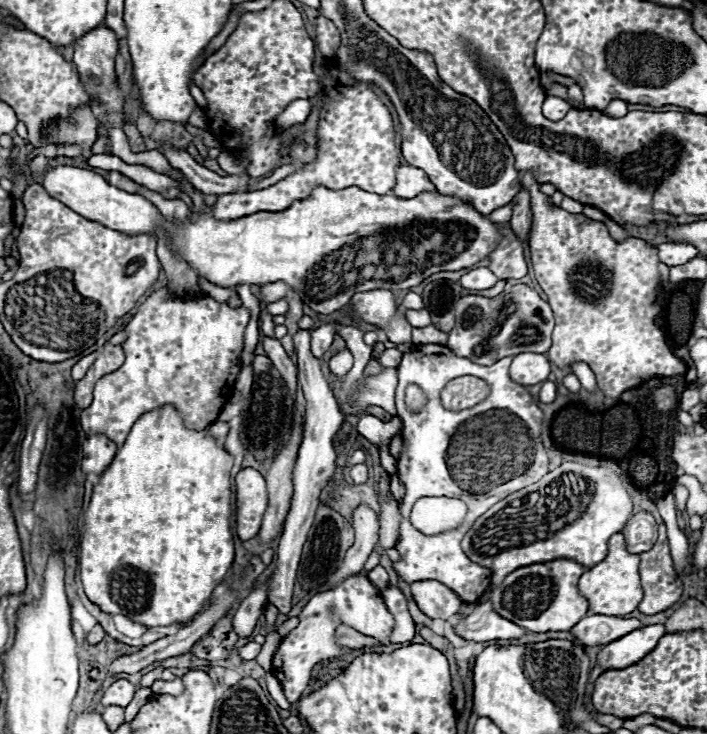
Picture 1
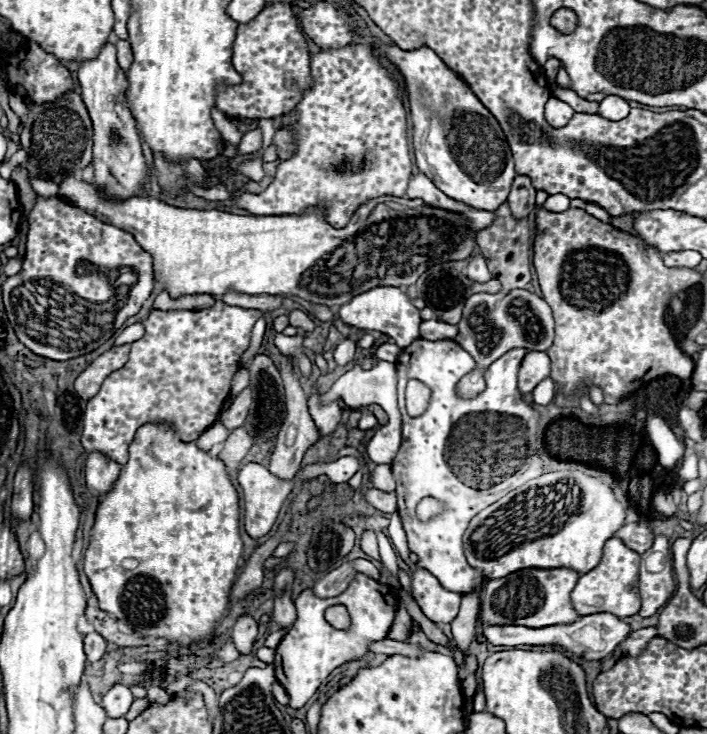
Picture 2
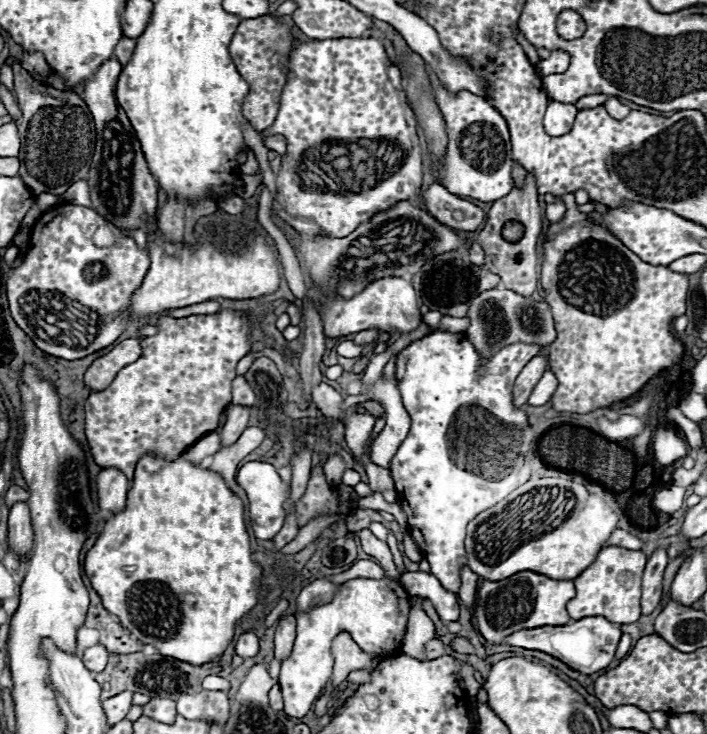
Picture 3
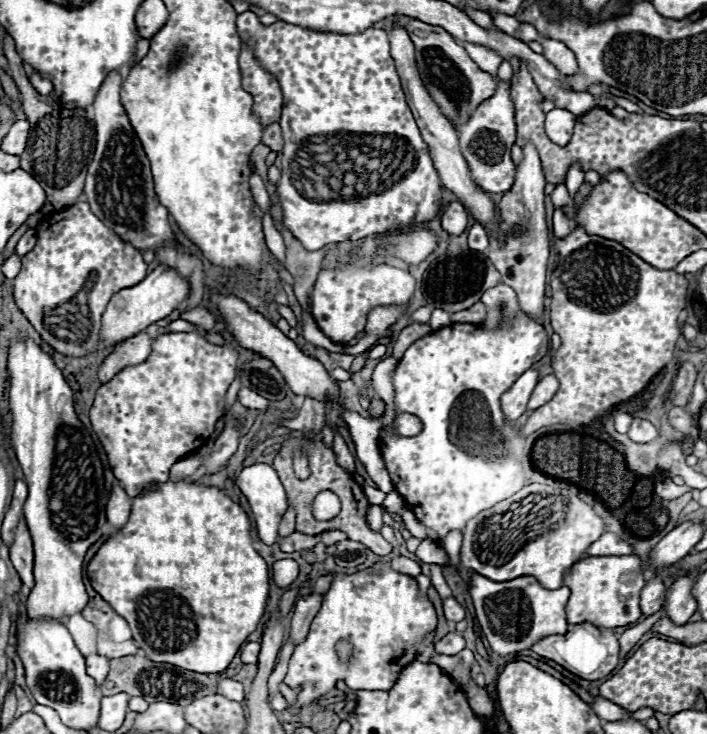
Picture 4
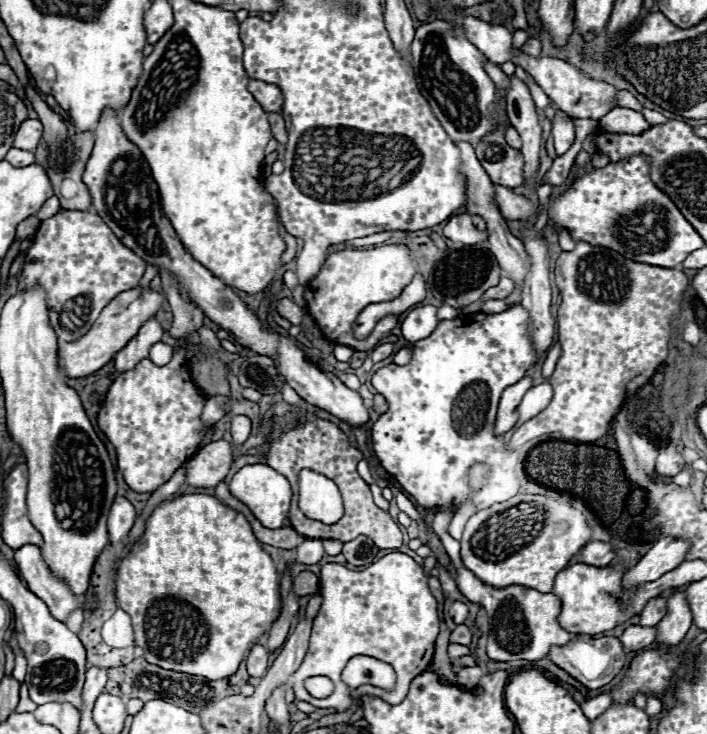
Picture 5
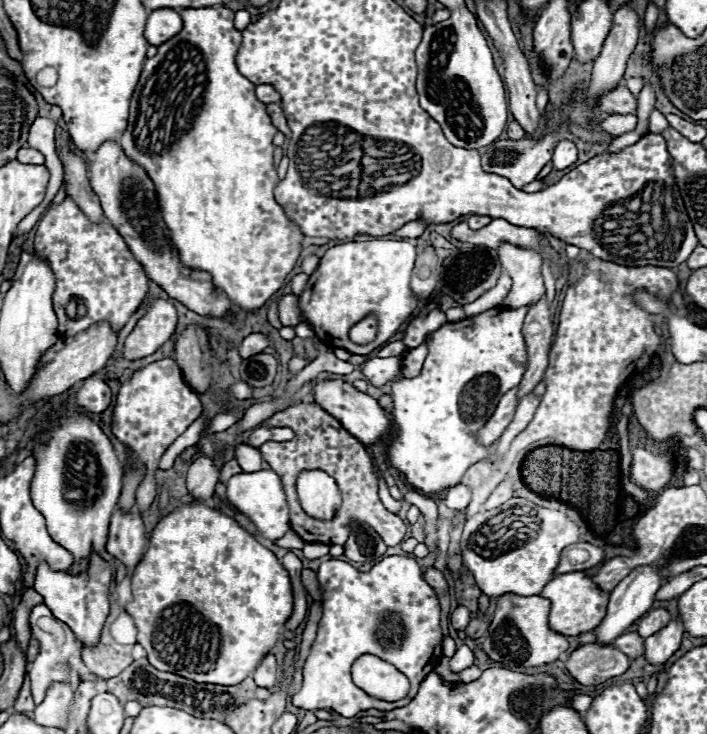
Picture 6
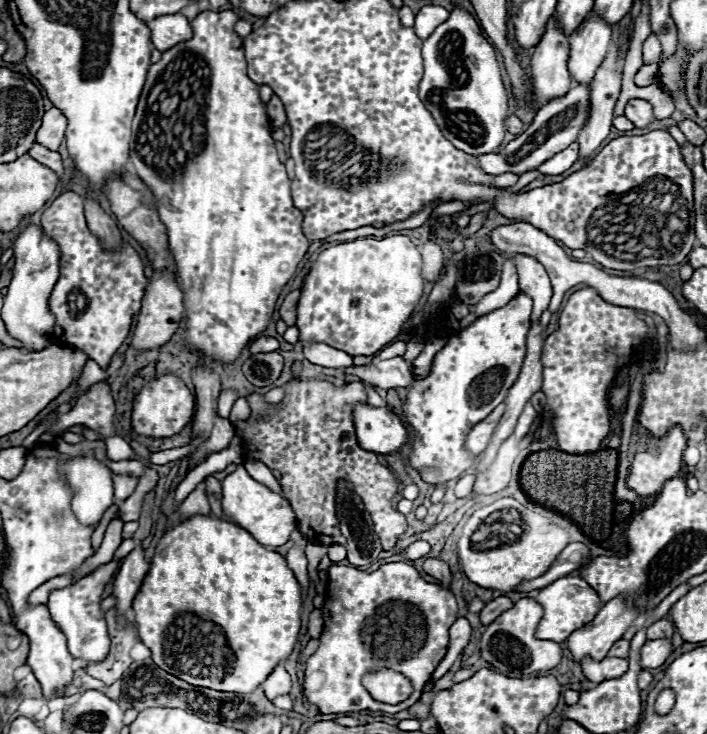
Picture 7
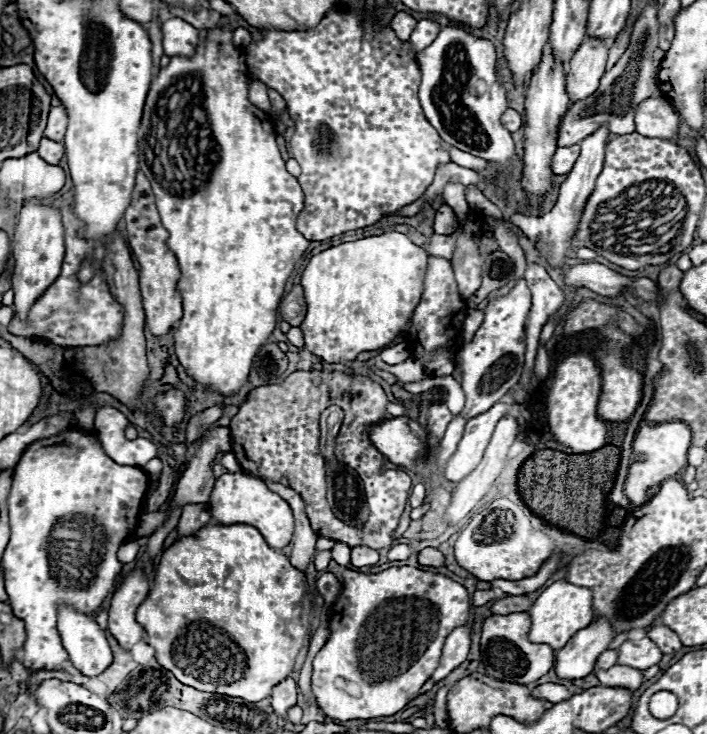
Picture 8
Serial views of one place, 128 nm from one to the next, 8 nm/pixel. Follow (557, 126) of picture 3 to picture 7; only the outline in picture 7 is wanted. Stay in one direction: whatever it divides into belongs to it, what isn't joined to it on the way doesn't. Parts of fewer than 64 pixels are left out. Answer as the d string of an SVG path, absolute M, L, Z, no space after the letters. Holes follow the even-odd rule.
M570 144L566 150L554 154L550 160L546 160L544 164L538 166L538 172L542 174L550 174L550 176L558 176L562 172L566 172L574 162L578 160L578 144Z

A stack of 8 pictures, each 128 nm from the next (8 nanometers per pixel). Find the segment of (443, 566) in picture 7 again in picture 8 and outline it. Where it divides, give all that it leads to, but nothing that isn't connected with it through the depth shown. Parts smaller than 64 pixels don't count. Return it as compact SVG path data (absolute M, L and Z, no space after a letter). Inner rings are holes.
M424 548L424 550L418 552L418 562L424 564L424 566L438 568L438 566L444 564L444 554L440 550L436 550L436 548Z

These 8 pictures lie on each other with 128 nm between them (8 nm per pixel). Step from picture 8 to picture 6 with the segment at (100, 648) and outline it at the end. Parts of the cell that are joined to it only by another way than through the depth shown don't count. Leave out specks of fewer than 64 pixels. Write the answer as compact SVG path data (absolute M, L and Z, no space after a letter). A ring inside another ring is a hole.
M92 551L88 570L80 576L54 572L48 568L48 564L40 564L36 572L34 588L44 596L44 604L52 610L52 614L72 628L76 640L82 646L96 646L100 642L104 620L110 612L108 610L108 582L110 580L112 580L110 564Z

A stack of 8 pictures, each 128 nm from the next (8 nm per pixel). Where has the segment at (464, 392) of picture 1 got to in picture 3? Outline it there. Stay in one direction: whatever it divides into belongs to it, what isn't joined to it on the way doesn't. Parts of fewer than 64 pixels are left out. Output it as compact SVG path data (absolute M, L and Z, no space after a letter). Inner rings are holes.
M492 288L478 294L470 302L468 318L470 318L470 328L466 330L466 336L470 336L472 344L478 348L482 358L490 358L494 352L498 352L498 348L504 348L506 344L512 344L518 340L536 342L544 346L544 344L552 344L556 338L554 320L548 304L518 296L516 292L506 288Z

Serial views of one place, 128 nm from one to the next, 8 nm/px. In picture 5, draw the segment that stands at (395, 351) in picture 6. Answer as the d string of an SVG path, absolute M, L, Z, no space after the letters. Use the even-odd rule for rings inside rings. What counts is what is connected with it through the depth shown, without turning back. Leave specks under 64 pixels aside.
M382 344L382 346L376 346L376 348L370 352L370 356L372 356L374 362L382 362L382 360L386 360L388 356L392 356L392 350L394 350L394 344Z

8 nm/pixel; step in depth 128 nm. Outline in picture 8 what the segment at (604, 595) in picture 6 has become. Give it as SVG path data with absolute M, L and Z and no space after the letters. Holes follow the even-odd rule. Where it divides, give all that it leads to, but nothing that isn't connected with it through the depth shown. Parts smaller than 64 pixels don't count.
M558 580L550 584L538 600L528 610L532 628L528 632L530 642L534 644L548 644L554 650L560 650L568 644L568 640L582 628L586 628L592 622L592 596L588 588L578 588L566 580Z

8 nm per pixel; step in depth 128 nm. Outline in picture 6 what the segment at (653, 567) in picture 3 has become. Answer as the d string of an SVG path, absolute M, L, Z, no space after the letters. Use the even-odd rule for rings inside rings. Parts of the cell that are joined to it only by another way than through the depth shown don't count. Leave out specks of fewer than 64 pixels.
M656 608L656 610L650 610L642 622L638 624L638 634L642 638L648 638L652 634L656 634L658 630L662 630L666 624L670 622L670 614L664 610L664 608Z

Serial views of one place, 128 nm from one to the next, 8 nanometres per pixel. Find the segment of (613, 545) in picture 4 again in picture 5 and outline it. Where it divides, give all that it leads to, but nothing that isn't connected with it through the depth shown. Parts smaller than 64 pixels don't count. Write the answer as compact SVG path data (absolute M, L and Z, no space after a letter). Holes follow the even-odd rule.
M594 540L594 542L584 544L580 548L580 552L572 556L570 564L582 562L582 564L590 564L590 566L606 566L612 562L612 558L614 558L614 550L610 548L610 544Z

